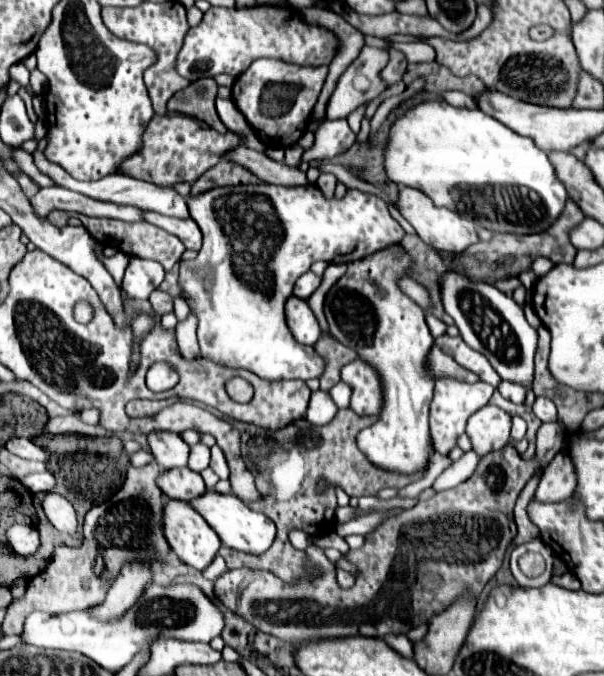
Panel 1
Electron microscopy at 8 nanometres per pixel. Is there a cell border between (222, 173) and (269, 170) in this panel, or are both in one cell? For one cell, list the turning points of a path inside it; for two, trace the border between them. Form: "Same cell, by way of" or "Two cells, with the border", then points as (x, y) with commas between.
Two cells, with the border (226, 158), (233, 160), (236, 164), (245, 166), (262, 182)

